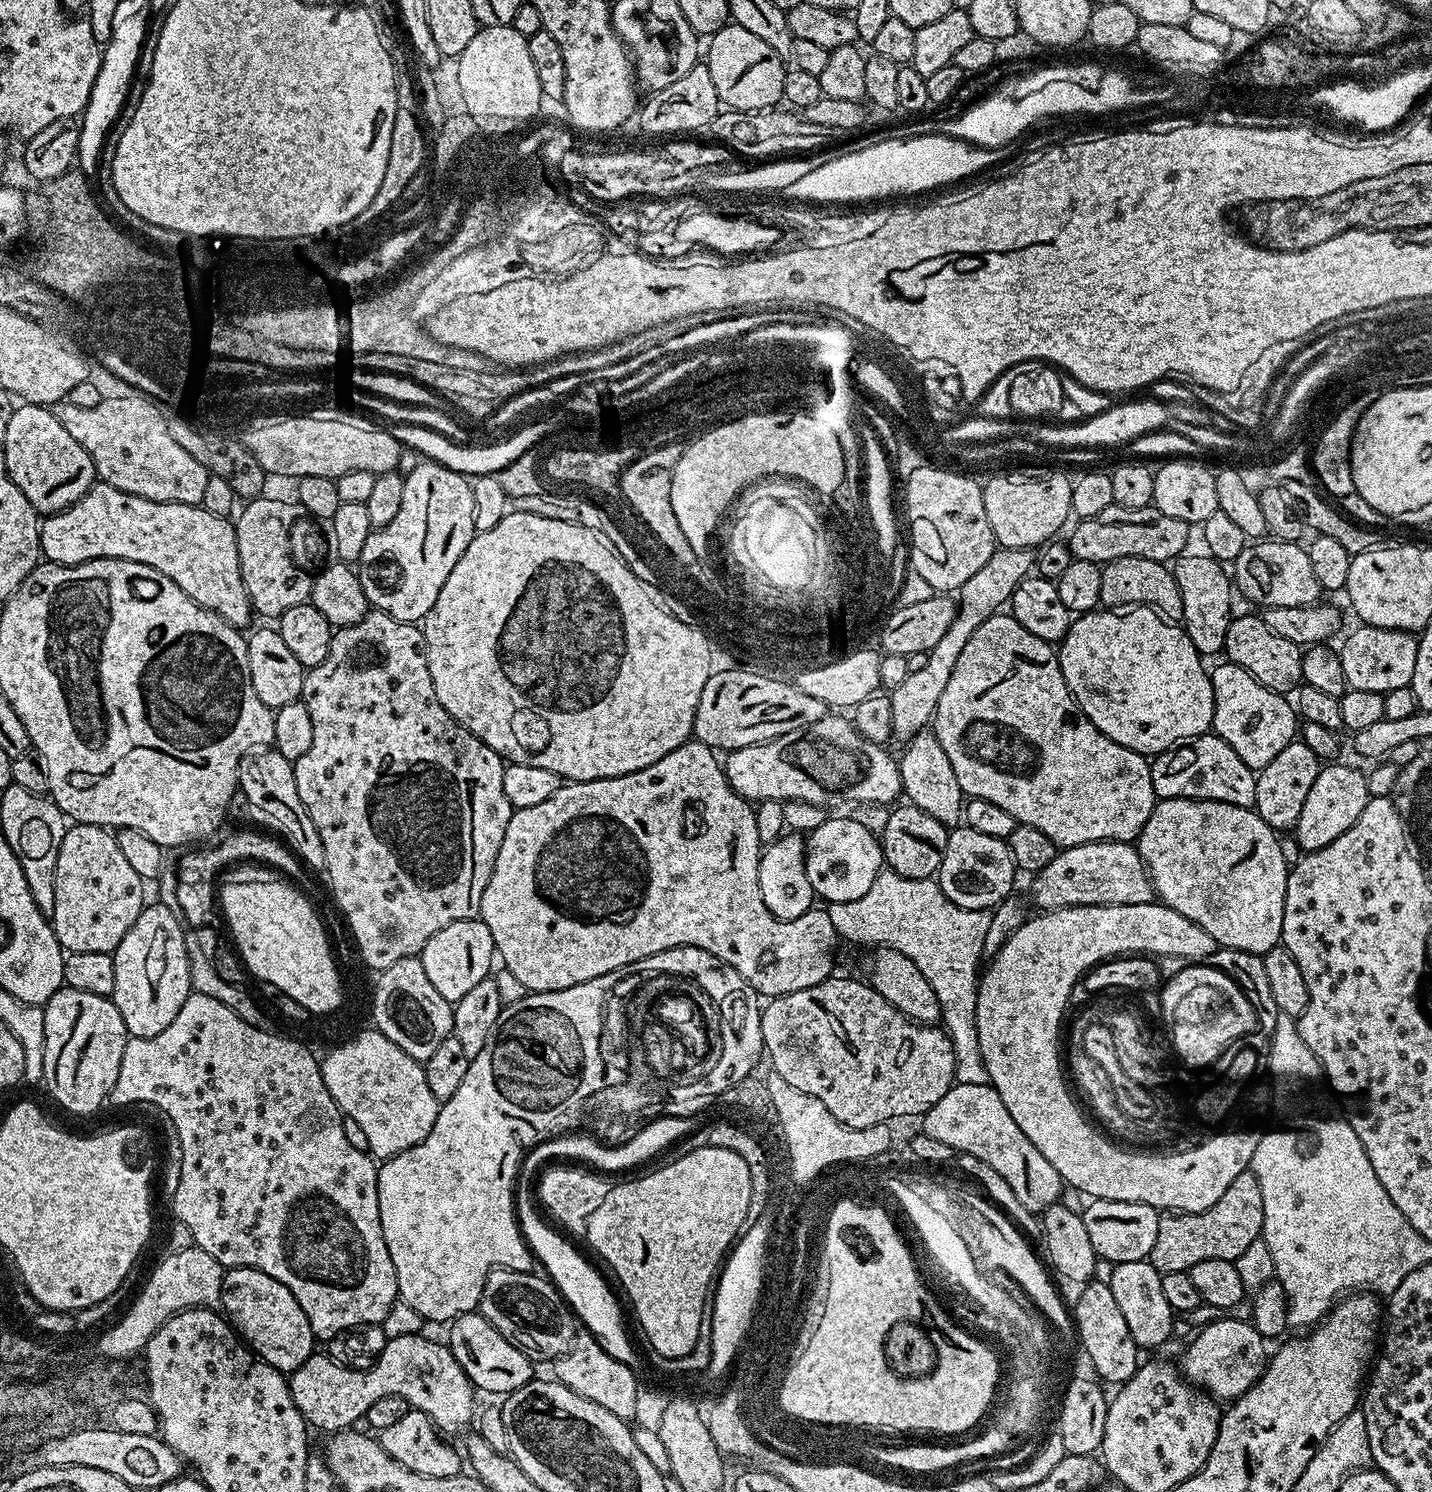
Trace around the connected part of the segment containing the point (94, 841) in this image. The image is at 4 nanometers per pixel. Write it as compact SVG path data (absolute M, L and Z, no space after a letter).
M73 823L65 831L62 838L62 846L58 850L58 866L56 867L56 881L54 882L54 910L50 914L51 926L56 932L57 940L61 947L68 952L115 952L118 942L122 942L122 938L126 938L126 930L130 930L130 926L134 926L138 914L146 907L144 888L146 888L145 881L141 880L138 874L134 874L130 862L126 862L126 857L122 854L122 850L118 850L118 842L109 829L102 828L99 824Z

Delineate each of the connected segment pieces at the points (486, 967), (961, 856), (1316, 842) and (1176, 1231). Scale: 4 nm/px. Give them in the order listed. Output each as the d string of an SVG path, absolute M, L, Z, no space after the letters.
M479 918L454 922L438 930L438 934L426 942L419 958L426 970L426 978L430 978L430 986L434 986L442 998L455 1002L462 998L462 994L474 990L478 982L489 979L491 972L488 971L492 968L492 960L494 961L492 935Z
M956 826L948 833L946 850L942 854L938 883L942 894L954 902L954 906L966 910L993 909L1007 896L1013 895L1012 883L1018 877L1018 869L1008 849L1007 840L990 838L967 826Z
M1340 762L1321 767L1318 778L1314 778L1314 786L1310 786L1310 794L1306 794L1302 814L1298 814L1294 835L1304 852L1330 846L1330 842L1334 842L1338 834L1346 834L1346 830L1350 830L1350 826L1358 822L1358 814L1362 814L1362 810L1370 803L1367 775L1348 764L1336 763Z
M1249 1170L1238 1174L1238 1178L1226 1186L1226 1194L1222 1194L1214 1206L1201 1212L1161 1215L1158 1238L1154 1238L1154 1250L1150 1250L1148 1260L1162 1274L1189 1271L1189 1268L1206 1259L1234 1261L1250 1242L1262 1236L1263 1231L1262 1189L1258 1187L1256 1175Z

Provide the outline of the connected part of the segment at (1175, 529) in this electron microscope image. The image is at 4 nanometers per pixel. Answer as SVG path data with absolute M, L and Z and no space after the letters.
M1114 503L1108 509L1102 510L1100 514L1081 519L1076 525L1077 528L1066 536L1067 546L1072 551L1072 559L1094 562L1101 566L1118 558L1150 558L1150 562L1168 564L1175 561L1176 557L1185 555L1187 548L1184 547L1188 544L1188 532L1190 532L1190 525L1186 522L1178 518L1170 518L1170 514L1162 514L1162 510L1154 506L1130 510L1126 506L1118 506Z

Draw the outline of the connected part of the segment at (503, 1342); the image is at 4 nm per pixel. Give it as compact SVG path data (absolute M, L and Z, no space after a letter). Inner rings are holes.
M479 1311L468 1312L451 1321L446 1343L451 1348L454 1358L462 1366L472 1382L473 1389L484 1392L507 1394L526 1386L533 1380L534 1361L518 1346L514 1346L493 1326Z

